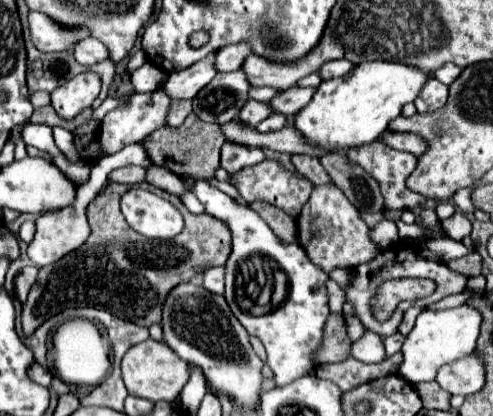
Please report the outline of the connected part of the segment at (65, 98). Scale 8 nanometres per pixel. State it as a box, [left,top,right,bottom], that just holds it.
[51,72,101,120]

